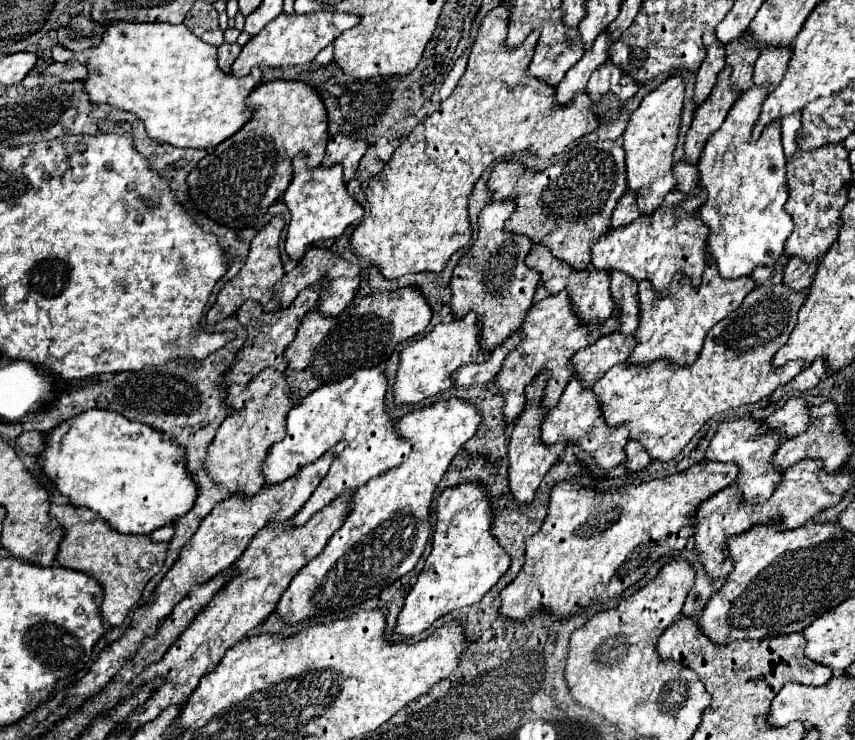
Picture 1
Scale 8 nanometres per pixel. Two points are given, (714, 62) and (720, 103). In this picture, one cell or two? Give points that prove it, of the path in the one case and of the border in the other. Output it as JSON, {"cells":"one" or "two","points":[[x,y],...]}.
{"cells":"two","points":[[697,108],[704,104],[704,101],[706,101],[716,84],[720,71],[725,69],[725,67]]}

